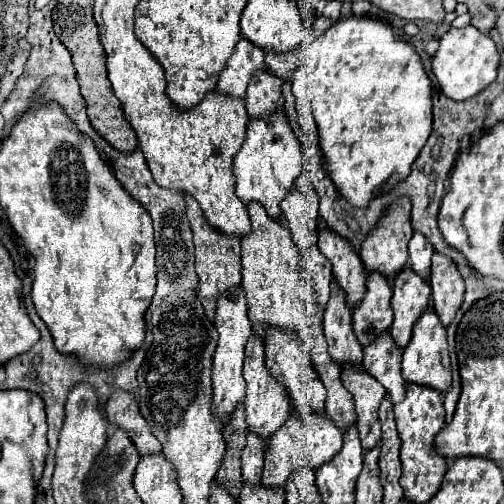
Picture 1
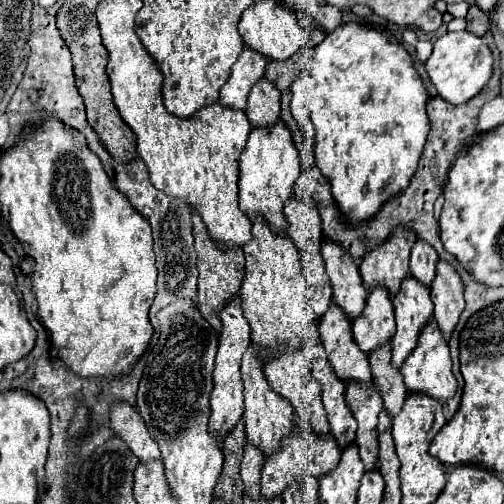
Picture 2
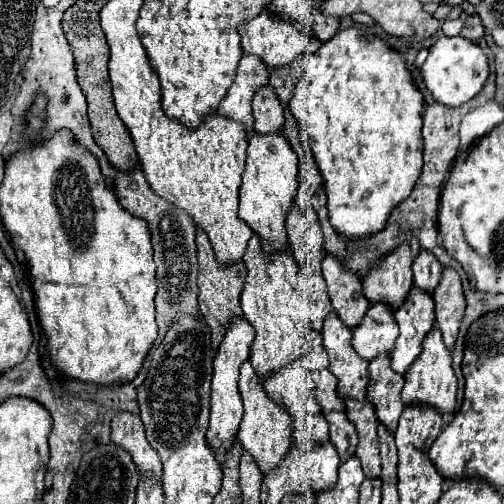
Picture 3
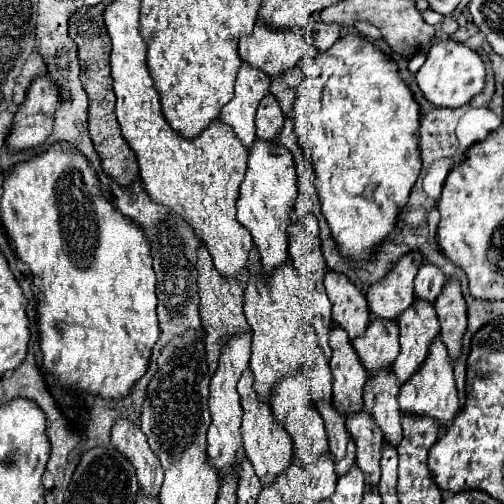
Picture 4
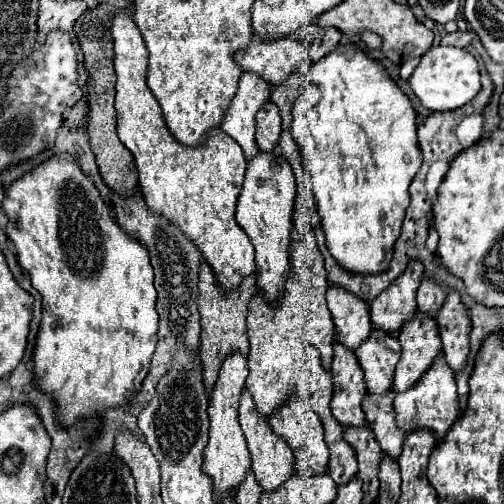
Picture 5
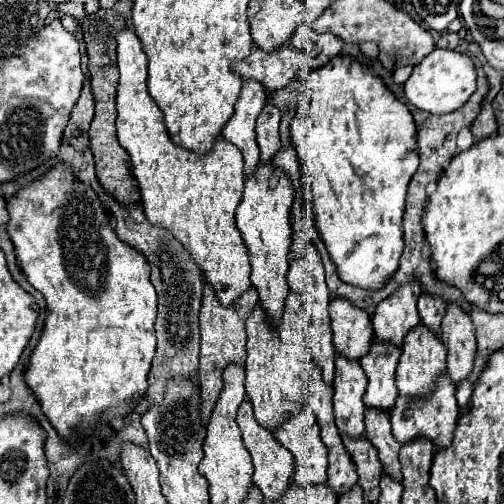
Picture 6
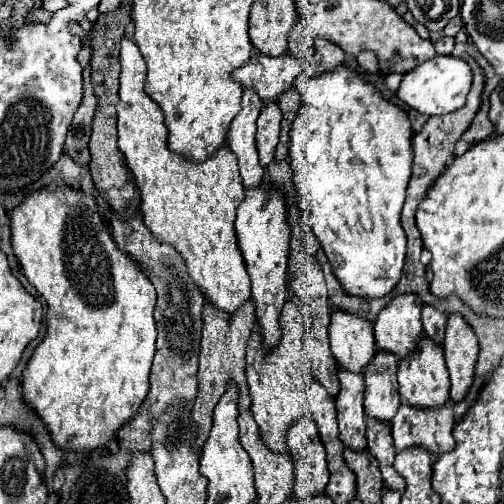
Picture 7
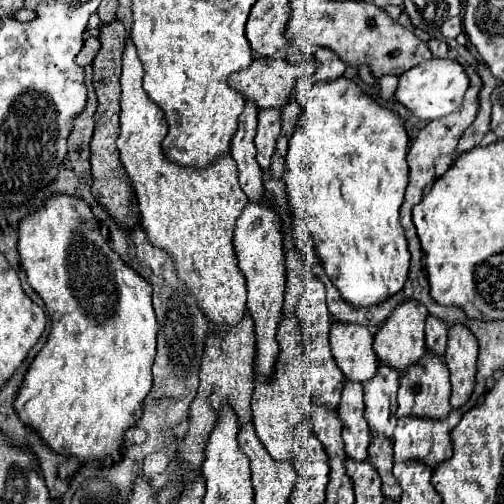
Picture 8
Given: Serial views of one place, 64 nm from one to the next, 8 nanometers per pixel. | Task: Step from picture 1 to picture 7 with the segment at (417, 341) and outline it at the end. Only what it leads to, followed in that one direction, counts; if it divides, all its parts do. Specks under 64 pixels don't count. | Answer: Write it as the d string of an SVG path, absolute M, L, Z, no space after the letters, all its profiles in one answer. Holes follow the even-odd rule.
M452 402L436 410L400 406L392 420L392 438L396 452L402 452L412 446L426 448L434 456L452 452L454 448L452 408L454 408Z

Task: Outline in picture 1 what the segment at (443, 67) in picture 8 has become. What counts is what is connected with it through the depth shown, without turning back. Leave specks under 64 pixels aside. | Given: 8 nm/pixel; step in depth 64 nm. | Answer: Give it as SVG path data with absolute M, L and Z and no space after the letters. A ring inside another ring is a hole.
M466 26L466 28L450 28L442 38L440 38L440 46L432 56L432 72L440 84L440 92L452 100L468 100L472 96L476 96L478 92L482 92L488 84L492 84L496 80L496 68L498 68L500 56L496 50L496 44L492 42L492 38L484 32L478 32L474 26Z

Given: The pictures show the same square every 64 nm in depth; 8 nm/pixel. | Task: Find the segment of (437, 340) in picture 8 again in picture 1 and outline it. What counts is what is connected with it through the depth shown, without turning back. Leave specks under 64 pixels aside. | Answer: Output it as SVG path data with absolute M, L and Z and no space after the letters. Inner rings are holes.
M414 232L408 252L410 252L408 266L428 282L430 280L430 264L432 264L432 256L434 256L432 244L422 234Z

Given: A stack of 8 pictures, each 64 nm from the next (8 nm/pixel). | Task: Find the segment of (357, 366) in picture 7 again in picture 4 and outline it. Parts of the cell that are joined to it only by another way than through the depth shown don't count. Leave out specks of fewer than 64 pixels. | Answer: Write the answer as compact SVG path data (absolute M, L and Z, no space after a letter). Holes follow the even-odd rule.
M326 272L324 286L332 304L332 320L348 332L350 340L362 336L370 324L370 310L362 292L336 272Z

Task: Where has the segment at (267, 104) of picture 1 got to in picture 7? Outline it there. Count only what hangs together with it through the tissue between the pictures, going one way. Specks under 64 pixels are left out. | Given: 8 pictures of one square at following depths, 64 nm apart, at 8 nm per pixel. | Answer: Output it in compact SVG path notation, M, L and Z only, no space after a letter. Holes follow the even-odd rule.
M266 104L258 116L258 132L256 132L256 148L260 154L260 164L266 168L274 160L274 150L278 144L282 112L278 104Z

